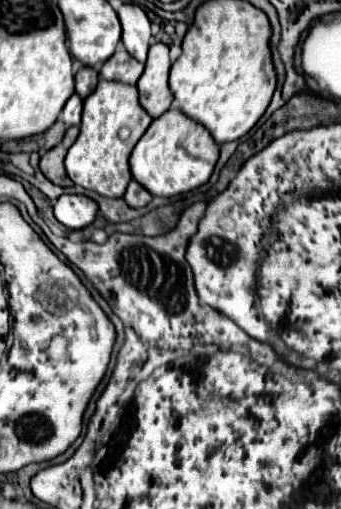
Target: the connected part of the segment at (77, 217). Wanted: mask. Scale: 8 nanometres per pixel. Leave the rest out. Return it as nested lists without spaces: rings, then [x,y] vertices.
[[[64,194],[54,202],[56,220],[70,230],[82,230],[88,224],[92,224],[96,212],[98,212],[98,206],[88,196],[68,196],[68,194]]]

